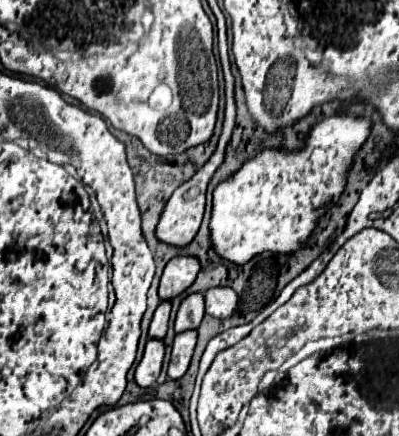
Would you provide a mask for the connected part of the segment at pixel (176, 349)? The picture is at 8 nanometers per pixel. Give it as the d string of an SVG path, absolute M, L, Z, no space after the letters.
M196 331L176 335L174 345L172 345L172 359L168 365L168 377L170 379L176 381L188 371L188 365L190 365L194 347L196 347L196 335L198 335Z

